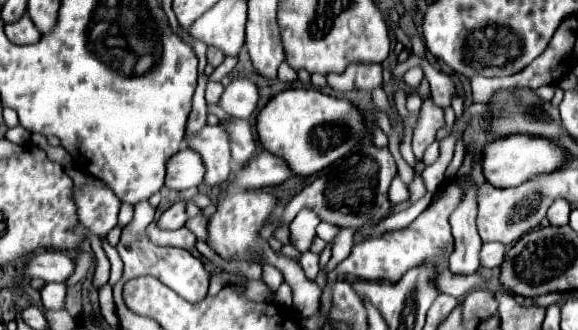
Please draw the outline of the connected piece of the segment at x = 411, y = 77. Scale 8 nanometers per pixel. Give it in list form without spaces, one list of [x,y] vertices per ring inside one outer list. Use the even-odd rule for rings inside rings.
[[[420,66],[410,68],[410,70],[404,74],[404,82],[406,82],[406,86],[410,86],[410,88],[416,88],[422,80],[424,80],[424,72],[422,72]]]

